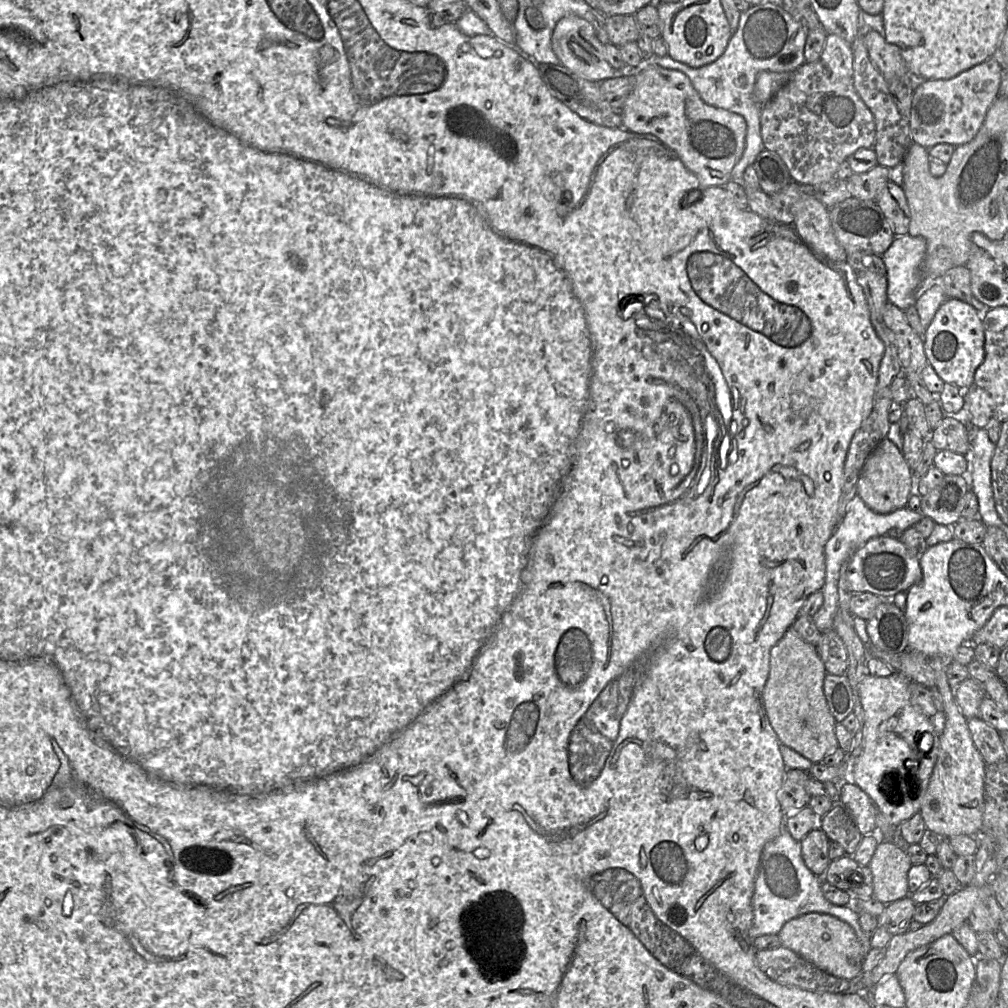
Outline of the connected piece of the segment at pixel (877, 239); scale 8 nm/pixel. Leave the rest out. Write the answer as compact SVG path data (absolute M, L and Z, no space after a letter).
M849 197L829 209L831 225L839 244L847 254L854 251L870 251L882 255L892 244L894 232L877 203Z

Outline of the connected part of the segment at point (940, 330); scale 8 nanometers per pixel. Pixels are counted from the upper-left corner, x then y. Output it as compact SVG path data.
M947 298L939 307L923 336L925 354L928 363L945 382L968 389L977 368L985 359L985 335L982 314L970 304L956 298Z

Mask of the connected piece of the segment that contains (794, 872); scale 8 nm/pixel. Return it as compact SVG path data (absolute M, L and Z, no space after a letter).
M786 828L774 839L767 842L762 850L754 881L752 898L753 923L749 936L754 940L766 934L779 935L783 925L801 915L817 912L835 916L847 922L855 931L865 956L871 948L870 936L859 923L859 913L852 905L838 906L829 902L821 889L822 879L814 875L805 865L801 854L801 844Z

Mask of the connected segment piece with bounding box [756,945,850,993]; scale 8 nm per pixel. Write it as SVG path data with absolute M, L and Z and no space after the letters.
M779 946L756 952L758 967L773 981L813 992L844 993L850 981L828 974L794 951Z

